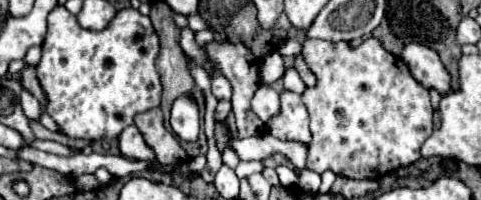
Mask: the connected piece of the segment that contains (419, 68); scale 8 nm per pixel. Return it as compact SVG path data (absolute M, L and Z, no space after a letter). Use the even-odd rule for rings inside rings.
M409 43L409 47L403 49L401 59L423 87L435 89L441 97L451 93L451 75L433 49L421 47L419 43Z

